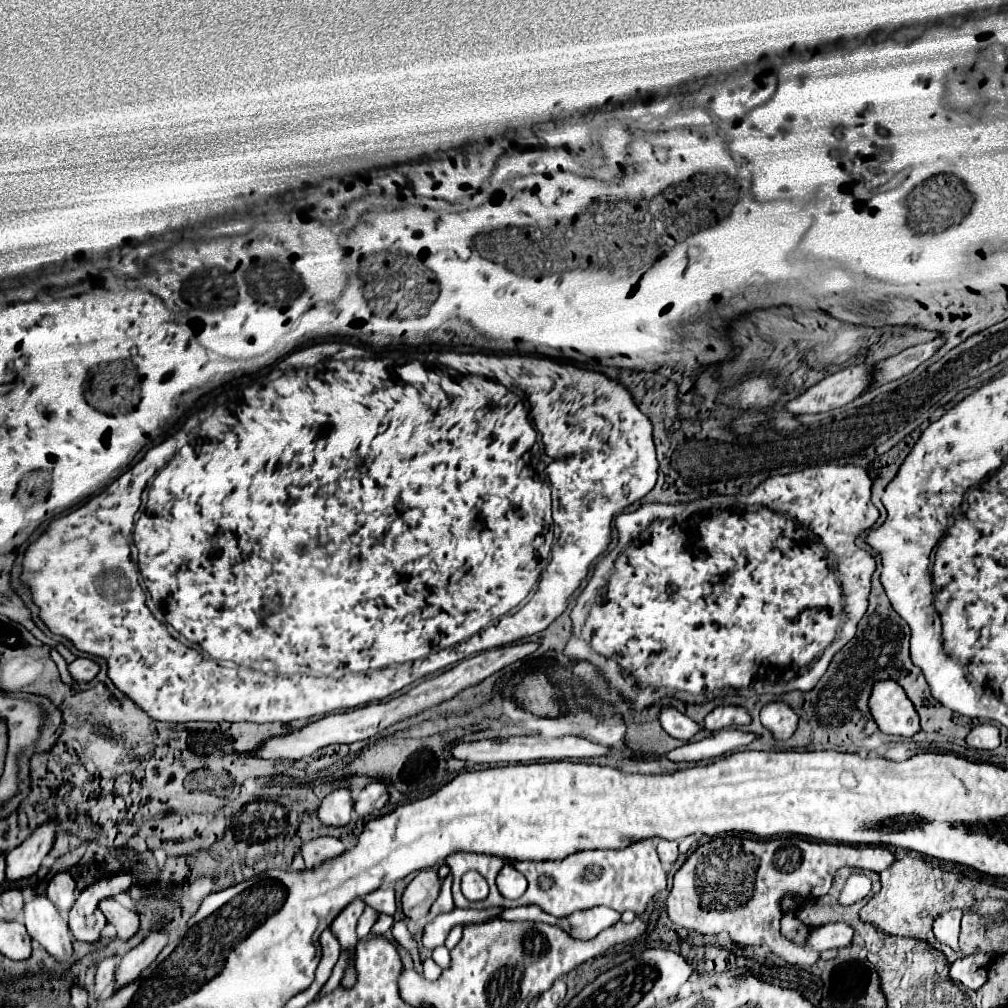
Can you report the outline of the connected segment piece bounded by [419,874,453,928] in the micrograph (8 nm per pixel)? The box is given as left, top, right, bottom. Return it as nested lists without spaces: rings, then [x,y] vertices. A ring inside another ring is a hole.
[[[451,874],[443,880],[443,886],[441,886],[441,894],[439,894],[439,898],[435,900],[435,904],[431,906],[431,910],[429,910],[429,914],[421,920],[421,928],[427,924],[427,922],[431,922],[437,914],[441,914],[441,912],[449,912],[449,910],[453,910],[453,900],[451,900],[451,884],[453,884],[453,880],[451,880]]]

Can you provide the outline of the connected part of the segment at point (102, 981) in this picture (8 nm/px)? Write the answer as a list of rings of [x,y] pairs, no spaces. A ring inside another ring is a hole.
[[[107,956],[107,958],[103,958],[99,962],[97,984],[95,984],[95,998],[107,998],[107,996],[113,994],[117,964],[119,964],[119,956]]]

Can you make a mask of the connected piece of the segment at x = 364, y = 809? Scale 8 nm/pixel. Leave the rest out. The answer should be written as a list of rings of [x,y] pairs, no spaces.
[[[371,782],[367,784],[363,790],[357,792],[355,796],[355,812],[359,816],[369,816],[373,814],[375,810],[383,808],[389,800],[389,792],[387,792],[387,784],[385,782]]]

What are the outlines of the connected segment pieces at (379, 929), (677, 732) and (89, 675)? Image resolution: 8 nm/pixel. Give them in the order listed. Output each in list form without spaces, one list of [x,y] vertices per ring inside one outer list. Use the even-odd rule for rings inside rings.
[[[381,914],[379,920],[375,922],[375,926],[371,928],[371,934],[375,934],[375,936],[383,936],[391,926],[393,926],[393,918],[387,916],[387,914]]]
[[[661,706],[659,722],[667,734],[671,734],[673,738],[679,738],[679,740],[689,740],[699,730],[697,722],[693,722],[691,718],[681,714],[675,706]]]
[[[77,658],[75,662],[69,664],[69,674],[77,682],[89,682],[89,680],[93,680],[95,674],[97,674],[97,670],[99,670],[99,666],[95,662],[87,660],[87,658]]]

